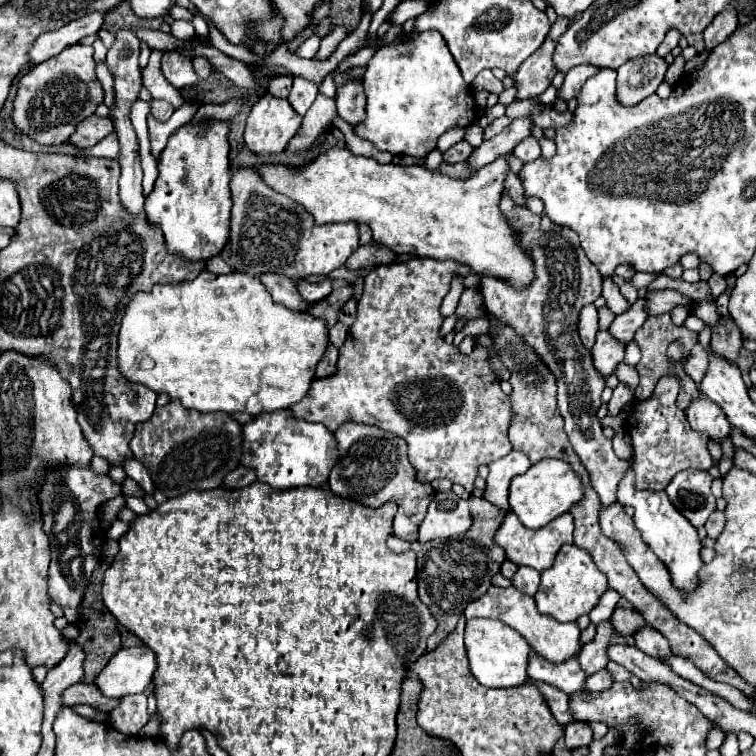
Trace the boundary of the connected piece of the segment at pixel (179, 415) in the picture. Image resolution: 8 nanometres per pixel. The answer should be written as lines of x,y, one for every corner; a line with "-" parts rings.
172,399
168,405
156,407
148,421
136,425
130,449
146,465
156,489
166,497
178,497
188,491
208,491
222,485
224,475
240,465
242,431
240,423
226,413
192,411

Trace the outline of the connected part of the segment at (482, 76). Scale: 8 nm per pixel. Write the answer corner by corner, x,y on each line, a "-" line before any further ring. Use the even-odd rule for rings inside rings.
484,69
474,79
472,89
474,89
474,93
486,89
486,91
492,91
492,93
500,95
502,93
502,82
493,75
491,70

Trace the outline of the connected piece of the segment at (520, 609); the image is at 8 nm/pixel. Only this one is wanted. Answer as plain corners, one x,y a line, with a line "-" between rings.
492,585
480,599
472,601
466,607
464,615
466,615
466,619
492,617
492,619
500,619
500,621
508,623
512,629
516,629
528,641
528,645
538,655
542,655
550,663
564,663
564,659
576,657
580,653
580,629
578,629
578,625
576,623
560,623
550,615
540,615
536,609
534,597
526,595
524,591
518,591
514,585
508,589

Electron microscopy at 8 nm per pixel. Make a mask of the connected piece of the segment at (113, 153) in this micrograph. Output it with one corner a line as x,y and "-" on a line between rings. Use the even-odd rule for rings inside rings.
116,133
104,137
100,143
96,143
90,149
84,149
82,155
92,155
92,157
108,157
108,159
118,159
118,149
120,145
116,143

